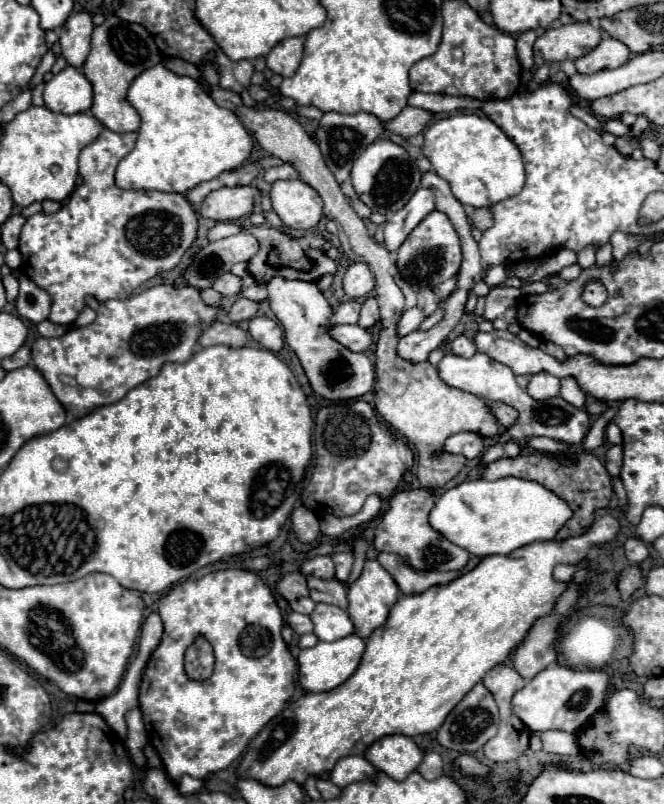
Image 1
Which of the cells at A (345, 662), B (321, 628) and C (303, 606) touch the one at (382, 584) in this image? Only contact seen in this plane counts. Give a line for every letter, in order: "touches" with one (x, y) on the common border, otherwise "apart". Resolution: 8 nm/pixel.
A: touches (361, 633)
B: touches (351, 620)
C: apart

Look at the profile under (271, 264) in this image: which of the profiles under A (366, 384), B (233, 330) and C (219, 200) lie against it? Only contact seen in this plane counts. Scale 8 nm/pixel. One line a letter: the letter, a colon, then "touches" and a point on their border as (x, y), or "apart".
A: touches (289, 279)
B: apart
C: touches (228, 221)

